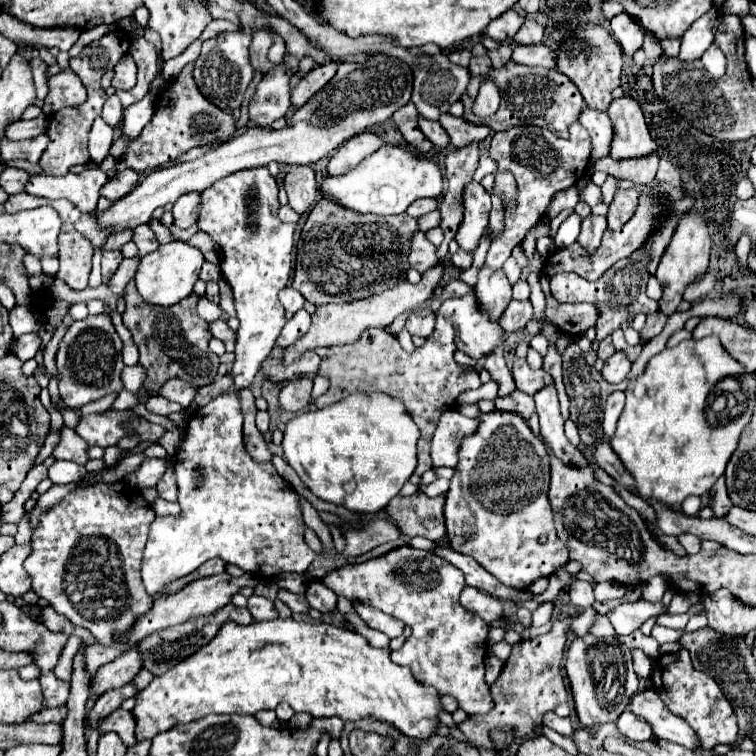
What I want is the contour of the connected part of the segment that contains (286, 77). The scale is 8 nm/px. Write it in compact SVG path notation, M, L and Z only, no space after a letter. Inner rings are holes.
M284 63L280 69L272 69L256 85L256 93L250 101L250 123L256 127L270 127L272 121L286 115L290 109L290 77L294 71Z

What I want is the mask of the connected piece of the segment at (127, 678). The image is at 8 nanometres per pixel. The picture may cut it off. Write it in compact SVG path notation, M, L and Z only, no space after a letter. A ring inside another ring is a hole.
M136 647L128 649L128 653L122 653L120 657L116 657L114 661L102 665L96 671L96 677L92 677L90 681L90 689L94 697L100 697L102 693L110 691L110 689L118 689L124 687L126 683L130 683L136 673L140 671L140 653Z

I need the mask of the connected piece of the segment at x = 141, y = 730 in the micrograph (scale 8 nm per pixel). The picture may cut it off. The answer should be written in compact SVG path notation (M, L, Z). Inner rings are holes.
M290 617L250 625L224 623L206 647L180 661L168 673L154 677L152 683L136 695L136 739L152 739L160 731L168 731L180 723L198 721L210 713L254 715L262 709L276 709L276 705L284 701L294 711L304 711L312 717L336 715L342 721L358 721L364 717L386 721L400 733L416 739L436 735L440 723L438 713L444 711L436 689L416 681L408 667L392 663L390 649L376 649L362 635L332 623L298 623Z

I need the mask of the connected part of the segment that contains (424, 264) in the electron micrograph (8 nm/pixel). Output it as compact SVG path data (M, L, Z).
M416 231L410 239L408 261L410 261L410 267L414 267L418 273L424 273L438 263L436 247L426 239L426 235L422 231Z

